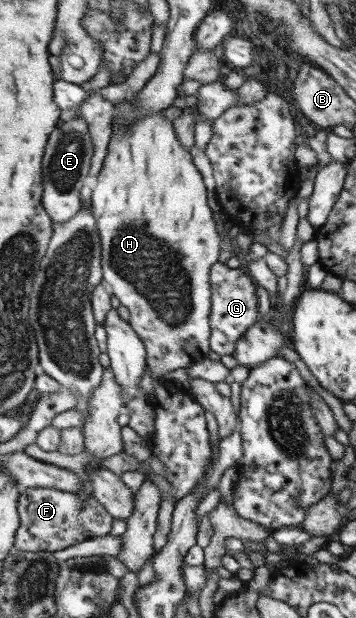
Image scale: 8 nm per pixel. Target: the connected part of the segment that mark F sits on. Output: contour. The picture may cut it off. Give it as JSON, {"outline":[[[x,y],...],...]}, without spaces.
{"outline":[[[28,487],[20,490],[19,513],[21,525],[16,533],[18,550],[61,551],[75,544],[108,535],[115,516],[96,497],[87,503],[77,494],[48,487]]]}

